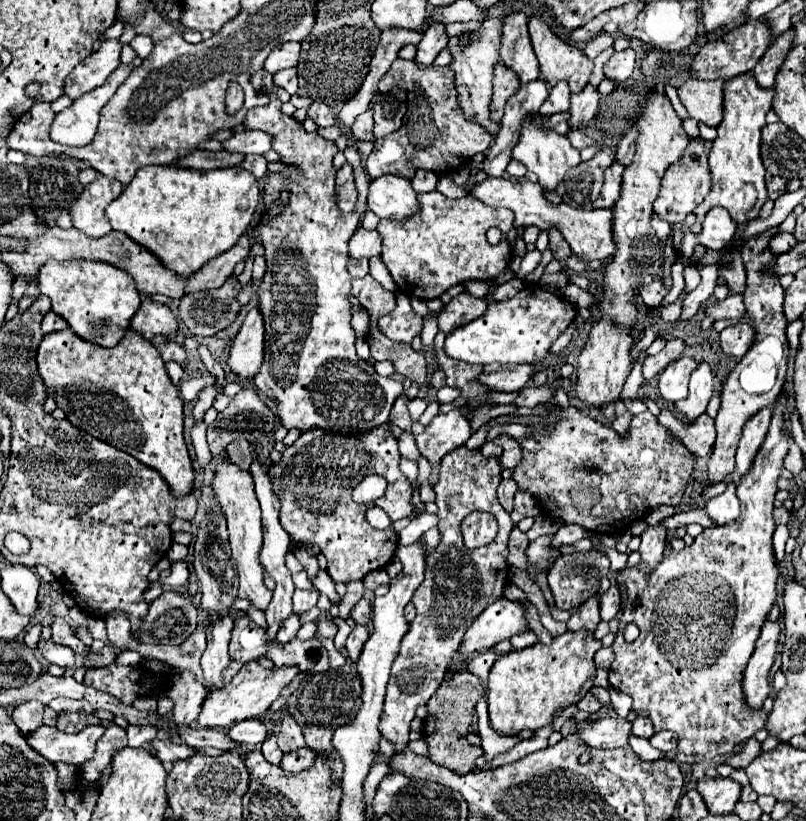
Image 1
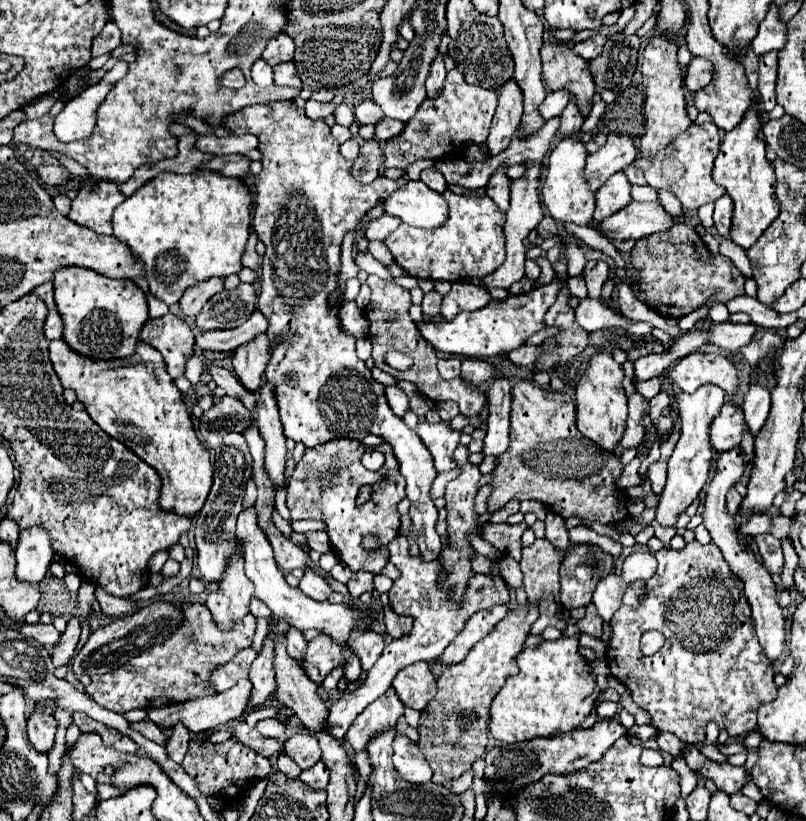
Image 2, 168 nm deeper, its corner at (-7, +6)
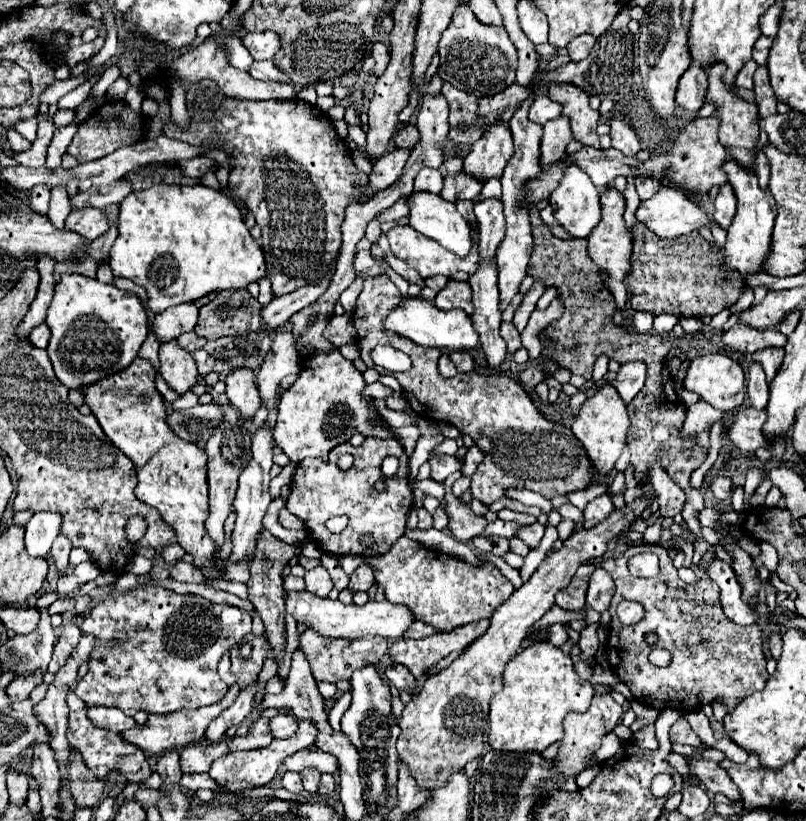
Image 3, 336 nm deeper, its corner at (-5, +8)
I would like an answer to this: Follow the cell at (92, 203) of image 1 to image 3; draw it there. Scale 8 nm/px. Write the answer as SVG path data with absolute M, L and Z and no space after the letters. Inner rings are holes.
M84 208L84 210L72 212L66 218L66 228L80 234L82 238L94 240L108 230L108 218L100 208Z

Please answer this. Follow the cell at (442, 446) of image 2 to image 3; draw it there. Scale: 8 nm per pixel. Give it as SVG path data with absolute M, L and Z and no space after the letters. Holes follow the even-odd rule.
M436 456L436 458L430 458L430 466L432 466L430 478L436 482L444 482L450 474L458 472L462 464L454 456Z

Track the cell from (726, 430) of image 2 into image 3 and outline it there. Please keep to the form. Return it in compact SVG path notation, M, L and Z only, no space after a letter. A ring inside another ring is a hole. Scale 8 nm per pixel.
M744 408L734 416L732 426L728 428L730 442L742 452L754 452L758 448L766 448L766 434L762 434L762 426L766 422L766 410Z

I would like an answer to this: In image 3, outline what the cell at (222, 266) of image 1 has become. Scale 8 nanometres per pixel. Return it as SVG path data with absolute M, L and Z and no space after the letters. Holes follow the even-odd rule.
M180 304L162 314L152 322L152 332L160 344L178 338L184 332L192 332L198 320L198 308L194 304Z

